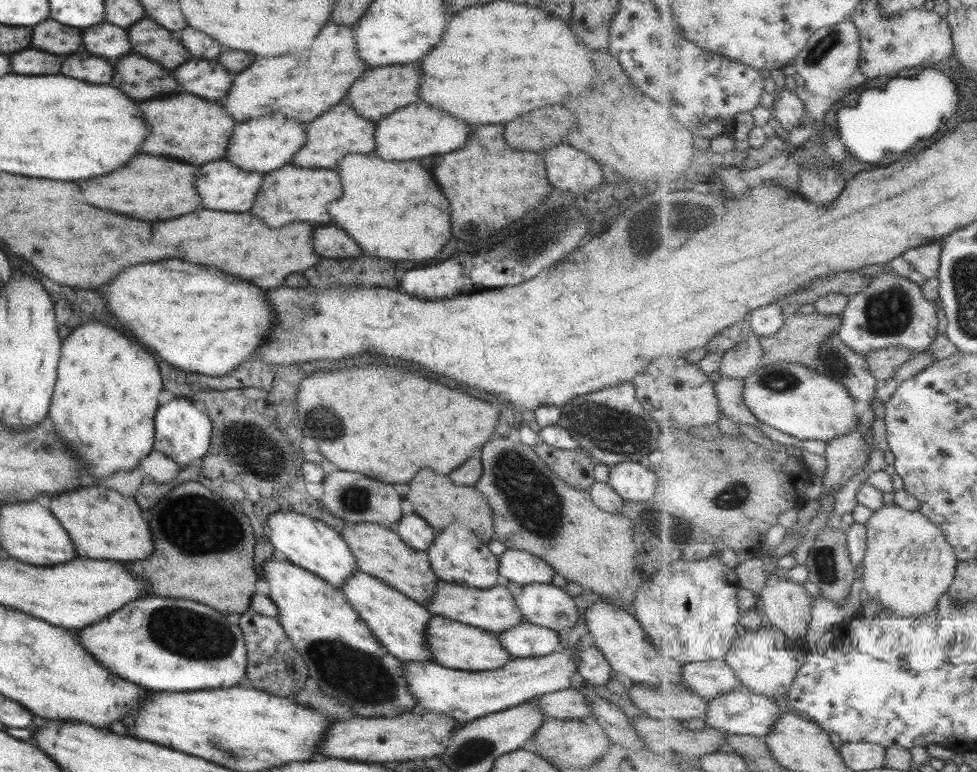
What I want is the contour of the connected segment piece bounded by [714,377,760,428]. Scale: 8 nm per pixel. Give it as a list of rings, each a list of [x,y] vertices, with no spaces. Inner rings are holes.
[[[721,378],[715,384],[723,414],[734,423],[748,424],[758,428],[760,420],[753,411],[744,403],[742,392],[745,379]]]

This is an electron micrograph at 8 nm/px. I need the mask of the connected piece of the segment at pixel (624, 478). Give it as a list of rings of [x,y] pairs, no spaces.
[[[623,461],[610,466],[606,482],[627,506],[643,506],[653,496],[656,476],[646,463]]]

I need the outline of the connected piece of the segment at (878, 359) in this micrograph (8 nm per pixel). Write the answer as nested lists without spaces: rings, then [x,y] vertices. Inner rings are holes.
[[[903,345],[890,346],[871,351],[866,355],[866,361],[875,379],[882,381],[893,379],[898,367],[909,362],[914,357],[914,353]]]

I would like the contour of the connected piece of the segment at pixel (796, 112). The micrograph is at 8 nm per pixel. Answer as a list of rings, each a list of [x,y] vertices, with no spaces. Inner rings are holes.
[[[786,87],[777,90],[774,105],[770,109],[771,117],[779,122],[787,132],[801,126],[801,118],[805,114],[805,104],[797,94],[789,91]]]

